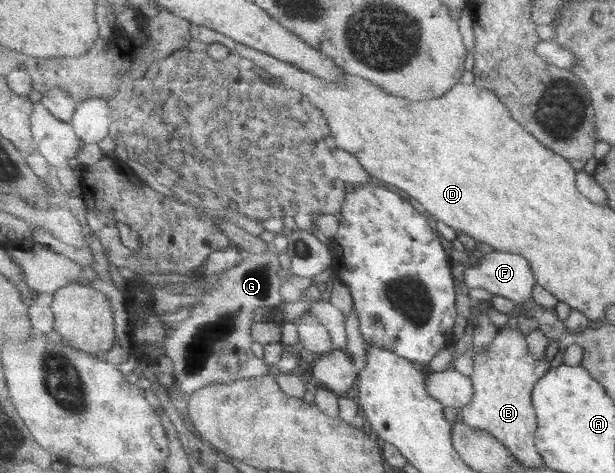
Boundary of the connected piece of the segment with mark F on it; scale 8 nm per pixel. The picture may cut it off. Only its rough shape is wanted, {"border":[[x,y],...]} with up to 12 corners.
{"border":[[495,250],[468,266],[465,283],[516,304],[533,301],[532,262]]}

